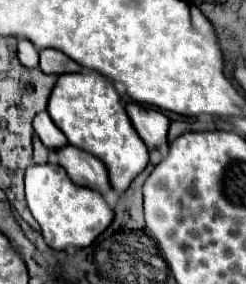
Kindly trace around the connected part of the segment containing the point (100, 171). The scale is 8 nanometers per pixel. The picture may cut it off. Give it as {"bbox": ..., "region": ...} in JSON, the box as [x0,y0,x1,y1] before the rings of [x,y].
{"bbox":[54,144,110,194],"region":[[[66,144],[64,148],[54,150],[58,156],[58,164],[66,170],[68,178],[78,186],[88,186],[100,194],[110,190],[106,166],[92,154]]]}

